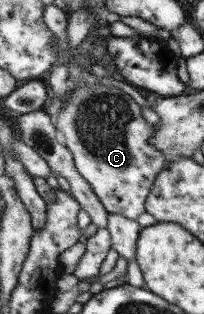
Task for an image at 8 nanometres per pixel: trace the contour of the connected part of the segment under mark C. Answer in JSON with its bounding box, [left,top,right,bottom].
[53,82,165,221]

